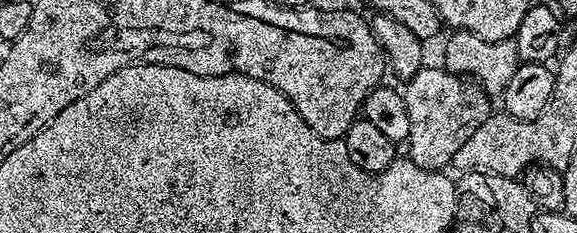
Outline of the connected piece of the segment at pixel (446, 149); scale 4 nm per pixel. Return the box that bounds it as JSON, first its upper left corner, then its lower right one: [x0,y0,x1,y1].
[401,65,492,171]

